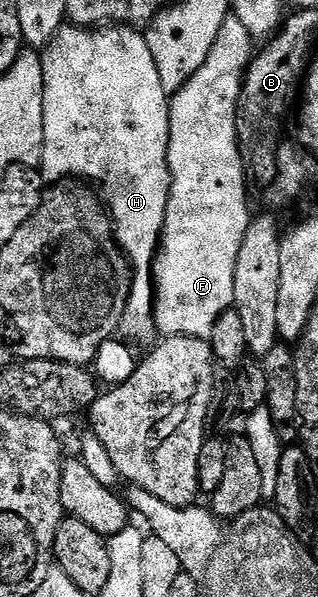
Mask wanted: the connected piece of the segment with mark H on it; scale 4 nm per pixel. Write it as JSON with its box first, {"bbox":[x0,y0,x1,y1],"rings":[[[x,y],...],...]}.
{"bbox":[40,25,171,344],"rings":[[[65,25],[40,56],[43,67],[41,177],[49,185],[73,180],[88,181],[99,188],[100,198],[113,221],[117,245],[124,251],[133,273],[120,334],[129,341],[138,339],[152,344],[159,335],[157,322],[153,320],[153,259],[161,241],[171,189],[170,96],[163,89],[145,35],[129,25],[94,28]]]}

